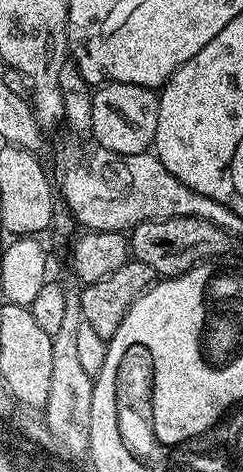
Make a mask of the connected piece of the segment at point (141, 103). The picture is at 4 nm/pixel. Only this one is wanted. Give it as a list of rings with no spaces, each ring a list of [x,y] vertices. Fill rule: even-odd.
[[[131,83],[101,84],[92,95],[92,125],[89,134],[94,134],[94,143],[121,155],[147,153],[154,146],[156,117],[158,116],[157,90]]]

